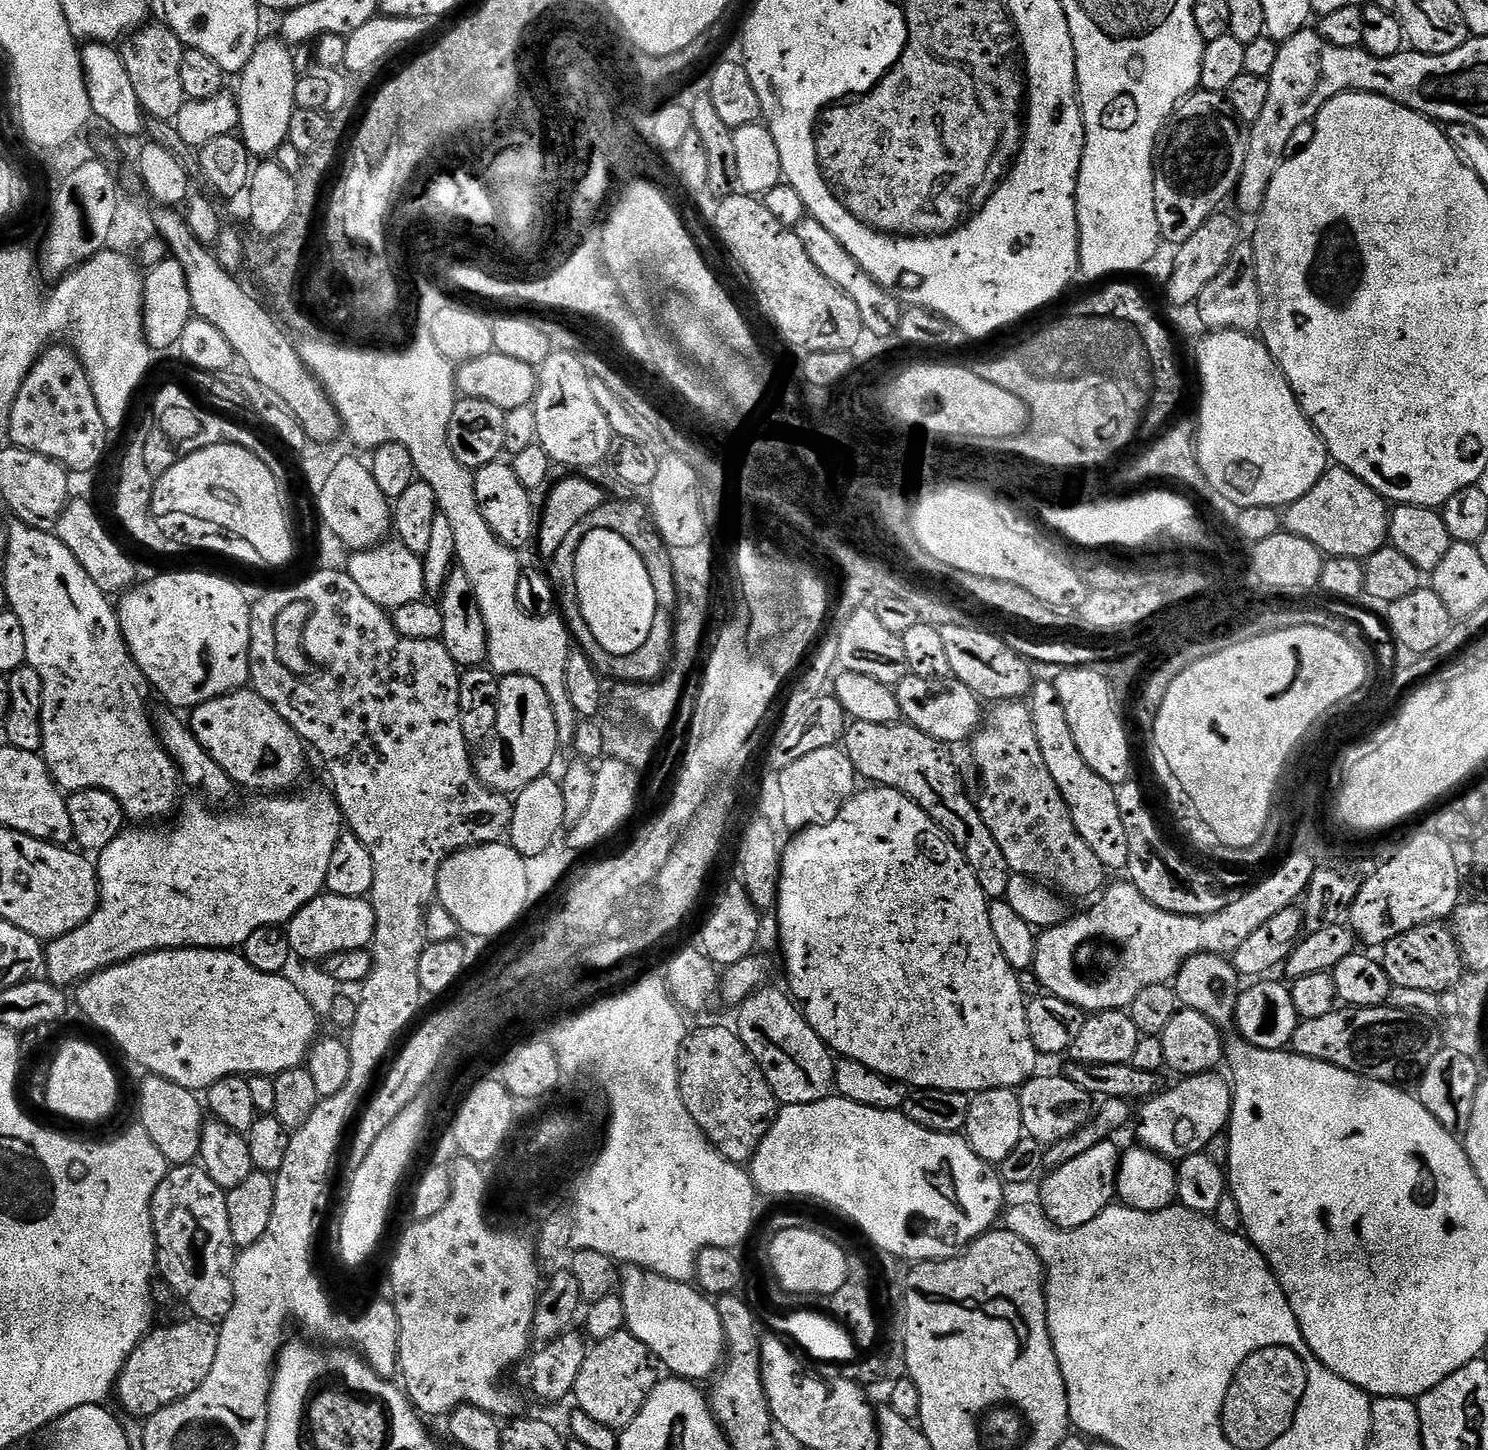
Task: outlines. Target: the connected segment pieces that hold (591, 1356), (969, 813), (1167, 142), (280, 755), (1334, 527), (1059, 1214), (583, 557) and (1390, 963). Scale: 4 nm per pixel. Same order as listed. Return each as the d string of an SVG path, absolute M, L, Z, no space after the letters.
M621 1330L613 1336L607 1336L605 1340L593 1343L589 1347L586 1362L582 1362L582 1370L578 1373L578 1382L574 1389L575 1407L579 1411L590 1414L594 1422L602 1422L602 1426L623 1430L638 1415L642 1406L648 1401L649 1394L655 1390L658 1383L656 1368L658 1369L658 1364L652 1352L641 1340L634 1338L631 1332Z
M852 720L842 741L844 752L850 758L857 777L864 776L873 785L893 788L909 796L956 843L966 858L978 886L988 895L989 901L1007 897L1013 872L1006 862L1006 854L998 850L994 834L982 822L977 801L964 793L960 772L952 761L953 749L930 734L922 734L913 724L897 722L879 724Z
M1197 90L1186 97L1165 122L1164 131L1156 141L1156 154L1152 161L1154 210L1158 214L1161 241L1168 243L1169 240L1172 246L1184 244L1186 238L1190 238L1190 234L1194 234L1194 230L1206 222L1206 218L1218 211L1223 205L1220 203L1235 193L1244 165L1246 136L1236 117L1228 111L1228 101L1221 93Z
M255 690L228 692L191 709L190 716L190 731L194 738L198 738L202 750L206 750L206 754L210 754L210 758L214 758L214 762L218 762L218 766L222 766L222 770L226 770L241 789L253 788L256 794L284 794L295 789L296 780L303 778L304 767L308 764L304 757L304 741L288 725L286 718L282 718L282 714L278 714L278 710L274 710L274 706L270 706L270 702L266 702L266 698L259 696Z
M1330 466L1314 482L1312 489L1298 502L1288 505L1282 512L1283 531L1294 534L1298 538L1306 538L1306 542L1313 544L1325 557L1341 556L1342 558L1354 558L1361 562L1368 559L1370 554L1374 554L1380 548L1389 543L1388 539L1388 517L1390 515L1389 501L1374 491L1362 478L1350 474L1350 470L1339 466Z
M1095 1151L1082 1154L1066 1166L1058 1166L1053 1172L1047 1173L1039 1181L1040 1197L1038 1203L1046 1214L1046 1218L1056 1228L1077 1228L1086 1226L1086 1222L1094 1222L1102 1210L1111 1208L1117 1199L1116 1194L1116 1169L1117 1161L1096 1160Z
M597 526L581 538L576 548L574 593L580 604L579 619L602 650L612 655L632 654L646 642L658 609L654 587L644 561L621 534Z
M1432 921L1412 928L1406 934L1396 936L1383 945L1382 963L1393 988L1406 990L1430 990L1437 994L1455 989L1462 975L1460 950L1449 925Z

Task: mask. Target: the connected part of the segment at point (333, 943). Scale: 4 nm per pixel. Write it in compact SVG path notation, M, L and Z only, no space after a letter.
M321 894L294 914L286 931L292 954L303 960L322 962L327 956L337 956L339 952L368 948L374 938L375 925L376 915L367 899Z

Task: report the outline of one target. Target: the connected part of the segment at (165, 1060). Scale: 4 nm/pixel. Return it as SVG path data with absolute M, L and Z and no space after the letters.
M170 948L158 952L146 952L142 956L135 956L124 964L115 964L96 972L79 985L76 998L82 1011L88 1015L92 1024L97 1024L130 1059L136 1064L141 1064L145 1073L153 1076L161 1076L170 1082L174 1082L183 1088L193 1090L206 1090L214 1082L218 1082L227 1076L271 1076L276 1077L279 1072L285 1072L291 1068L301 1067L317 1039L316 1021L318 1015L311 1008L306 998L302 996L297 987L292 986L281 974L266 974L262 970L254 970L250 962L246 962L243 955L236 950L217 950L214 948Z

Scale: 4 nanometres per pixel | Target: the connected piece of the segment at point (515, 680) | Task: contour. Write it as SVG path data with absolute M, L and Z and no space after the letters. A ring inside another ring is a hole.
M506 676L500 680L494 736L508 748L484 746L474 756L476 777L488 788L493 788L495 792L515 794L551 769L548 767L555 762L556 748L561 747L561 742L558 726L554 726L554 710L550 706L550 698L546 690L534 682L534 678Z

